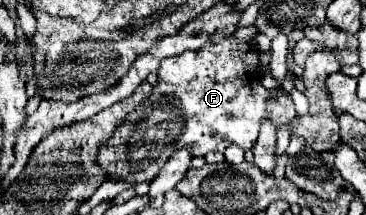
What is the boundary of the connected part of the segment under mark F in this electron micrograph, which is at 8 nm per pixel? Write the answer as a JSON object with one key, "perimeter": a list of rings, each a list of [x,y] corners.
{"perimeter":[[[226,36],[218,44],[204,44],[200,52],[182,52],[180,56],[164,58],[158,68],[158,84],[152,88],[152,96],[144,100],[130,116],[124,120],[122,130],[114,134],[112,140],[108,140],[100,148],[100,164],[106,168],[110,178],[120,180],[134,180],[144,182],[156,176],[158,168],[180,148],[188,148],[192,156],[206,156],[212,150],[224,152],[230,144],[238,144],[240,148],[254,148],[258,132],[260,132],[260,120],[268,116],[276,126],[292,122],[296,116],[294,102],[284,90],[266,90],[260,84],[258,72],[262,72],[258,64],[258,48],[256,44],[248,44],[244,40],[236,40],[232,36]]]}

